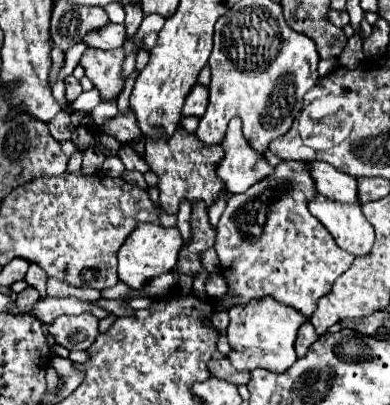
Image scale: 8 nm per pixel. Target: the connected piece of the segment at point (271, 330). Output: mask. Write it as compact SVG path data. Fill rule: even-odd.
M265 298L263 302L251 302L245 308L233 306L229 310L229 326L227 326L227 340L231 346L231 352L227 354L229 362L235 370L255 370L265 368L271 372L285 372L295 360L295 338L297 330L303 322L307 322L305 316L301 316L291 306L283 306L279 302L273 302L271 298Z

